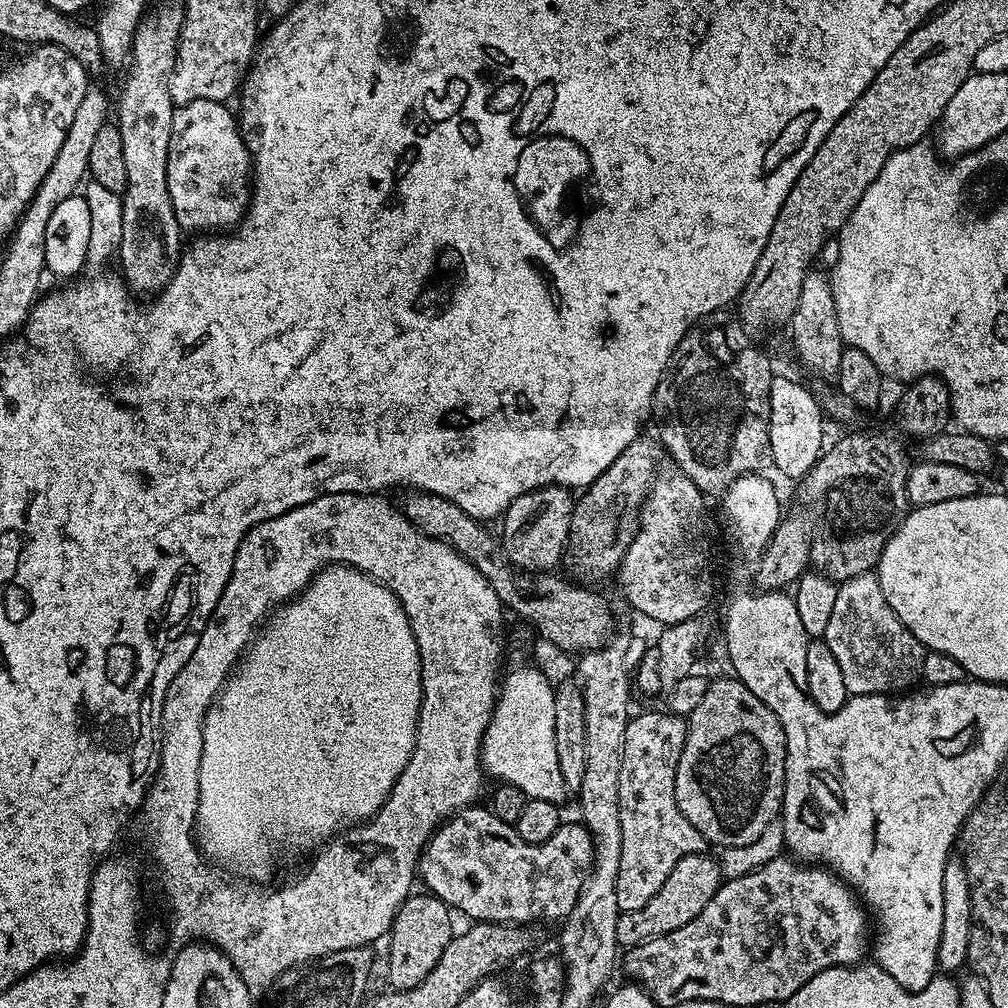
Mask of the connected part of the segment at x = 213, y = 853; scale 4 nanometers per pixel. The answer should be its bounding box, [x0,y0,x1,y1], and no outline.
[194,564,422,882]

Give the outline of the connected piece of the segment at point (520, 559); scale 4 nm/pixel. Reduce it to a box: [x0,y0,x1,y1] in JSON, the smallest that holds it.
[500,485,575,572]

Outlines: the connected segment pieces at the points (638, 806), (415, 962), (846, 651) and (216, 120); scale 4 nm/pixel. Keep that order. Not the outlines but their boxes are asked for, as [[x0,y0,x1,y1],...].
[[618,710,705,912],[387,894,454,992],[822,572,924,697],[166,100,252,233]]

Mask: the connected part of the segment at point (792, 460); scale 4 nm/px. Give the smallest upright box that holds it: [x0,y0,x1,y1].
[768,375,826,482]

